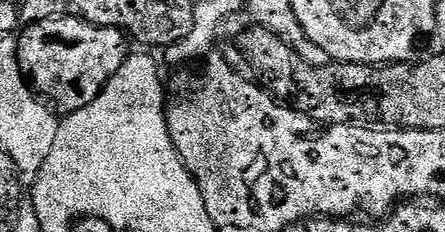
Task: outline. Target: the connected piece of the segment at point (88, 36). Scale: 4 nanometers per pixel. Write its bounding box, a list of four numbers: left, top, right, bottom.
[21,17,120,114]

